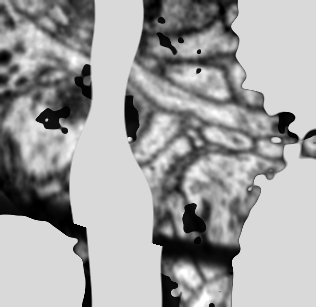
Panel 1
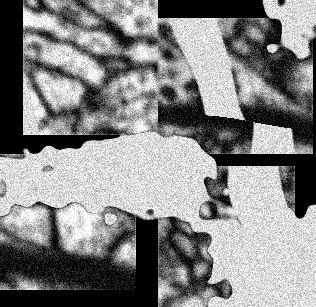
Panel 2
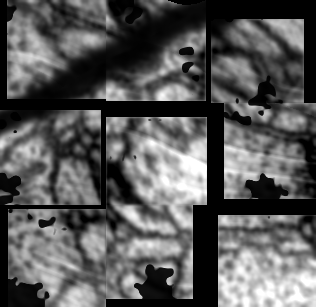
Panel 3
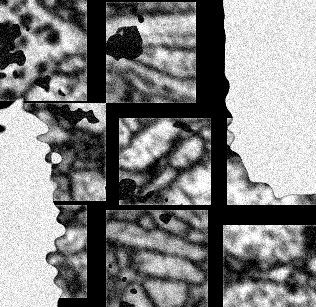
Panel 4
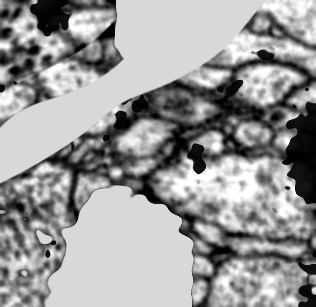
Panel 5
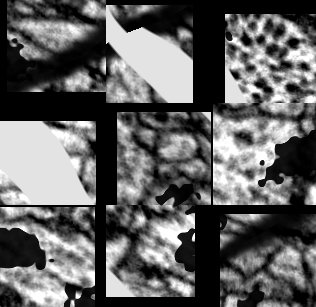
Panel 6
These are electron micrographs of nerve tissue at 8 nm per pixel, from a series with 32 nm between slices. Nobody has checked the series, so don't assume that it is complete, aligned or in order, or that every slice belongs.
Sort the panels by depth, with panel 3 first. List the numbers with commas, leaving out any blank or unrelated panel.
3, 5, 6, 4, 2, 1

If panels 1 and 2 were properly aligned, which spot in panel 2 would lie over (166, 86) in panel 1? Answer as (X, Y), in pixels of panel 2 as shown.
(0, 234)

